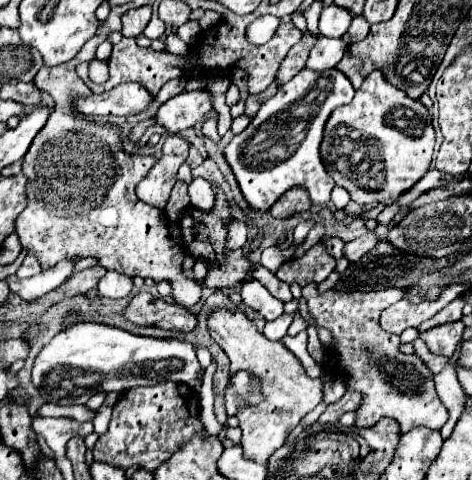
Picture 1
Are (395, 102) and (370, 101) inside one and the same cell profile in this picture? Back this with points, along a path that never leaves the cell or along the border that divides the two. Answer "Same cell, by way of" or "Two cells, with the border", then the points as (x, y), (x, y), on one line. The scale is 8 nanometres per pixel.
Same cell, by way of (370, 105)

